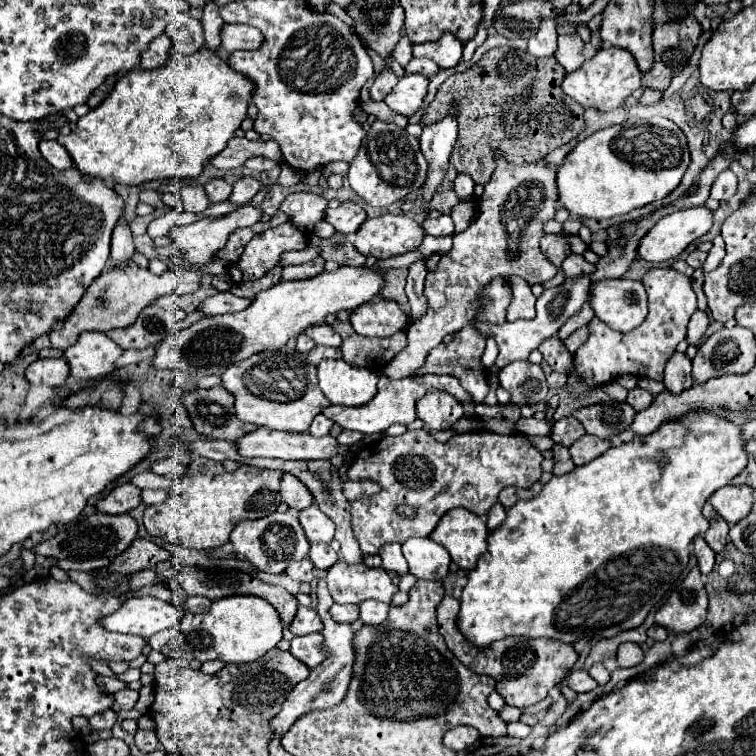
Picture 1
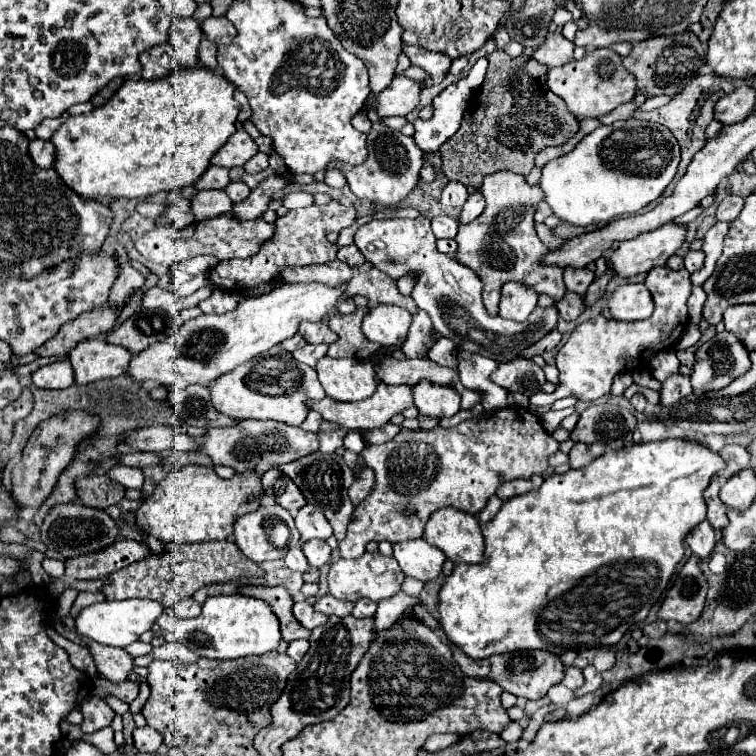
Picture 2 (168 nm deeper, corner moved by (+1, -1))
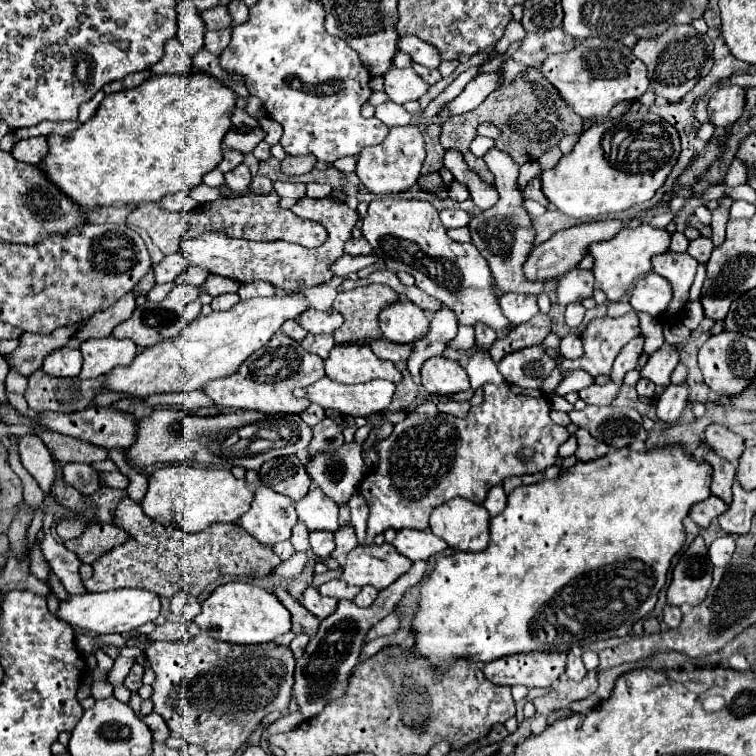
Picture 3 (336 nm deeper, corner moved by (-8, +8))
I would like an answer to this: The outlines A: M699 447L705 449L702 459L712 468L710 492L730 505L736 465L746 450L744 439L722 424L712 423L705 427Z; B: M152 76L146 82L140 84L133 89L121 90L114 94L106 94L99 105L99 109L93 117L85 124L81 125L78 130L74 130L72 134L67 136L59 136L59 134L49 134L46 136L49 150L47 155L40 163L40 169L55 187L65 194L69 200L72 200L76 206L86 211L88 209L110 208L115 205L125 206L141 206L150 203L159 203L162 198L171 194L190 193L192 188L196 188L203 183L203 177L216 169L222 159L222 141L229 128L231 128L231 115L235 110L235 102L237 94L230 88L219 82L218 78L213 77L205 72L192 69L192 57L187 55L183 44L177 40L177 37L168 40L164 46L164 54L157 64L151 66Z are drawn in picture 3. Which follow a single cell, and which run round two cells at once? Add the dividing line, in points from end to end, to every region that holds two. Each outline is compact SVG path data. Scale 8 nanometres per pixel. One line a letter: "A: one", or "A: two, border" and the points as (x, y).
A: two, border (703, 440), (717, 454), (736, 464)
B: two, border (193, 70), (183, 74), (164, 73), (152, 75)

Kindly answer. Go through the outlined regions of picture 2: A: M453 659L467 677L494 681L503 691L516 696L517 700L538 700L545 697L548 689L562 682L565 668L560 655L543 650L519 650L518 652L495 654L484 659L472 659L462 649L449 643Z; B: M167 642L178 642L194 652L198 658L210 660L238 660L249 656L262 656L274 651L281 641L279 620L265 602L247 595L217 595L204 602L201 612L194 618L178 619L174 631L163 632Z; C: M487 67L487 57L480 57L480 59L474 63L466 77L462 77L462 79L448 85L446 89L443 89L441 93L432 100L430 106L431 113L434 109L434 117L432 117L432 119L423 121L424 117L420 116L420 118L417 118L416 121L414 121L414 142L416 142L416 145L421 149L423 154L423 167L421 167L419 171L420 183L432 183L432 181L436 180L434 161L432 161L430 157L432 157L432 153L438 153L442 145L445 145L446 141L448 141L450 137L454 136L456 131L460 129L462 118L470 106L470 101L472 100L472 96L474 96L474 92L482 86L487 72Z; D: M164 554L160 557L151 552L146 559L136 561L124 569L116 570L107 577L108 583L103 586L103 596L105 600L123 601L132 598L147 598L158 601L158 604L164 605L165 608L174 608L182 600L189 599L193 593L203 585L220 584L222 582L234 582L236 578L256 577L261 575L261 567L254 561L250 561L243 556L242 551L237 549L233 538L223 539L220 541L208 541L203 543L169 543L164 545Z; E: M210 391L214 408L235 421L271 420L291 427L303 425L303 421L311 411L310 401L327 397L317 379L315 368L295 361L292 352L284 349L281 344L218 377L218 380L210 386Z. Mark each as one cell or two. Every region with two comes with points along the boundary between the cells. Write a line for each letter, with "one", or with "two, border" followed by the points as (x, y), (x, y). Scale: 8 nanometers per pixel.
A: one
B: one
C: one
D: one
E: one

